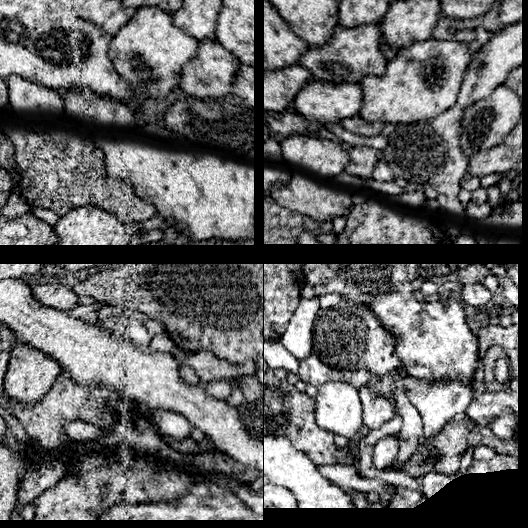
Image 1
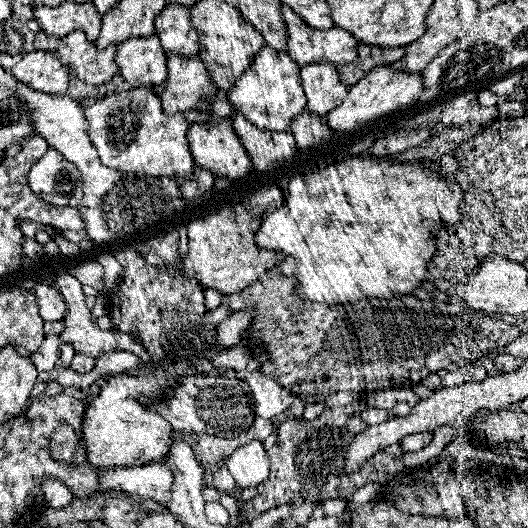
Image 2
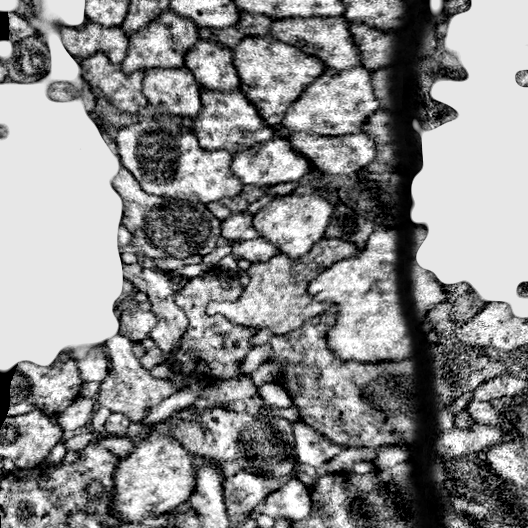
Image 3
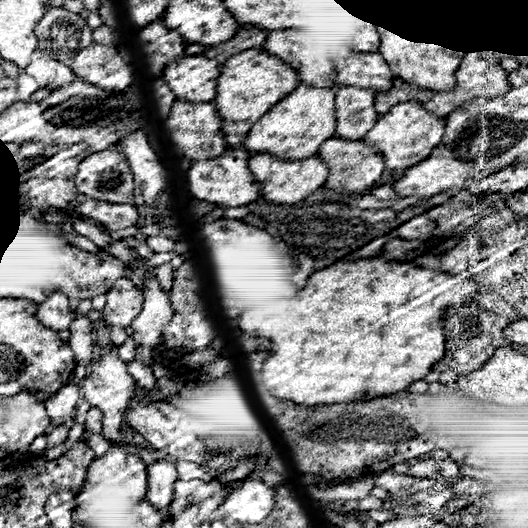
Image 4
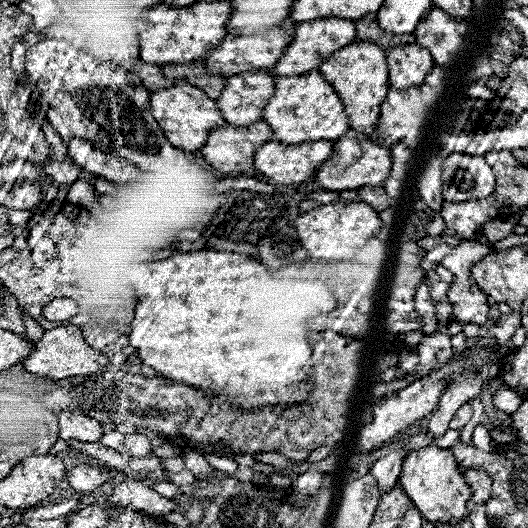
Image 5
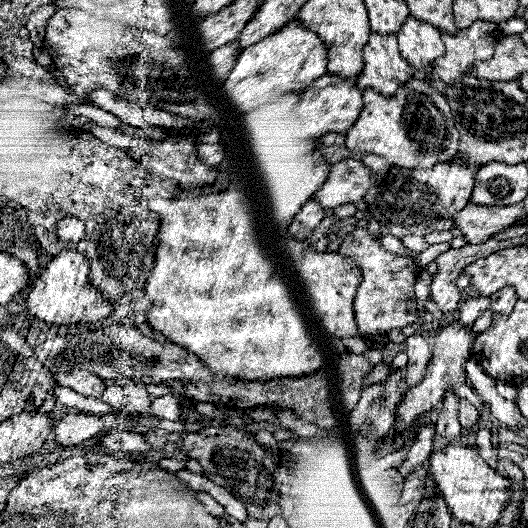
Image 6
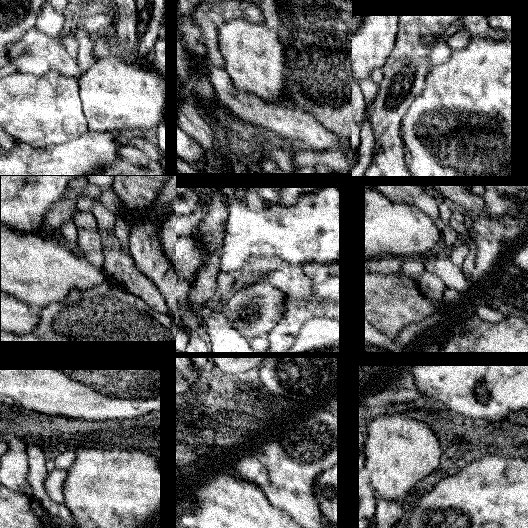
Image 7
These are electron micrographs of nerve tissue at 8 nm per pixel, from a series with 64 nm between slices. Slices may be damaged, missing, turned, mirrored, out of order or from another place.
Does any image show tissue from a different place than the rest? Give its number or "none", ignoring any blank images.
7

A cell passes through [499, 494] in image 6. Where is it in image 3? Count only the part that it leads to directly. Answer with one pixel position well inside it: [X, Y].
[154, 480]

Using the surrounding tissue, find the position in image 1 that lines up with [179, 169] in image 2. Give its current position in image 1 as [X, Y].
[373, 117]

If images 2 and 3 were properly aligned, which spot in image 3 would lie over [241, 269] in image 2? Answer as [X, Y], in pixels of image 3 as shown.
[295, 312]

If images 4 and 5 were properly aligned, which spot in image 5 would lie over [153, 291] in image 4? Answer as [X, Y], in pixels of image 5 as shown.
[435, 290]

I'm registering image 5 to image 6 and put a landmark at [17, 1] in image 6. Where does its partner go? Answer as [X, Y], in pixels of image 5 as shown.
[0, 31]

